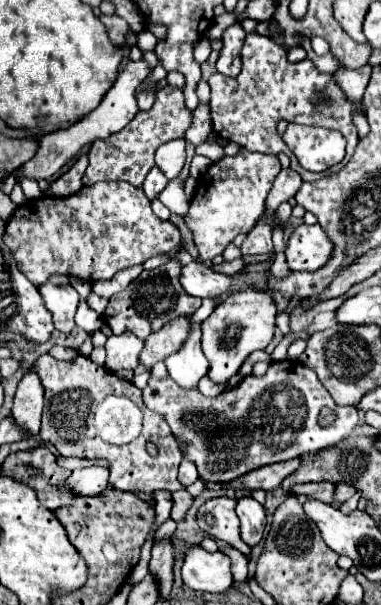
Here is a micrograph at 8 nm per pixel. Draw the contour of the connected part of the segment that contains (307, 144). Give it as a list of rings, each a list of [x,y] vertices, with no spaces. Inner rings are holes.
[[[289,123],[282,138],[301,166],[313,172],[327,170],[345,156],[345,138],[335,130]]]

